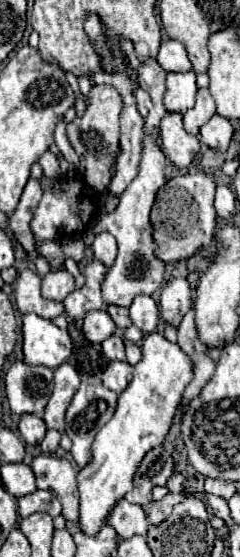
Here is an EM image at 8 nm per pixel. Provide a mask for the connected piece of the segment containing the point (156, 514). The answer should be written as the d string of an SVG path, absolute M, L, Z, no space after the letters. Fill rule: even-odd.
M179 493L179 495L165 495L161 501L155 501L155 503L149 507L149 513L147 513L149 525L159 525L159 523L163 523L163 521L171 515L173 505L177 505L177 503L183 501L185 497L187 497L187 493Z

